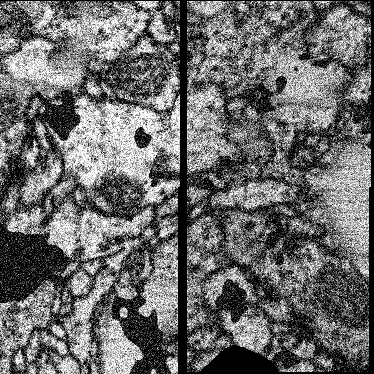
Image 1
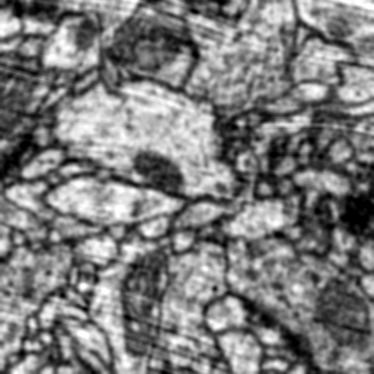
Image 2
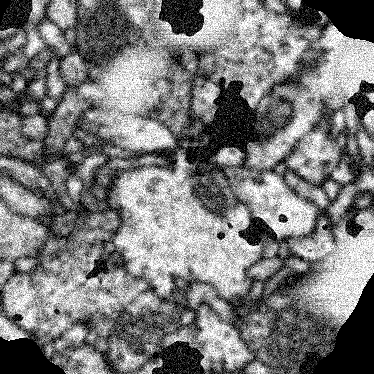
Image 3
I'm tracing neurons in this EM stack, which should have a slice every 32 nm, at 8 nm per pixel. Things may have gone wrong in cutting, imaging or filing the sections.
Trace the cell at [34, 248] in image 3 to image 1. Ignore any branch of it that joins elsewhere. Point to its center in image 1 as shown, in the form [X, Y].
[337, 34]

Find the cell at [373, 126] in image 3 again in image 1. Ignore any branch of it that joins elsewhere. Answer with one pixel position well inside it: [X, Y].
[70, 370]

